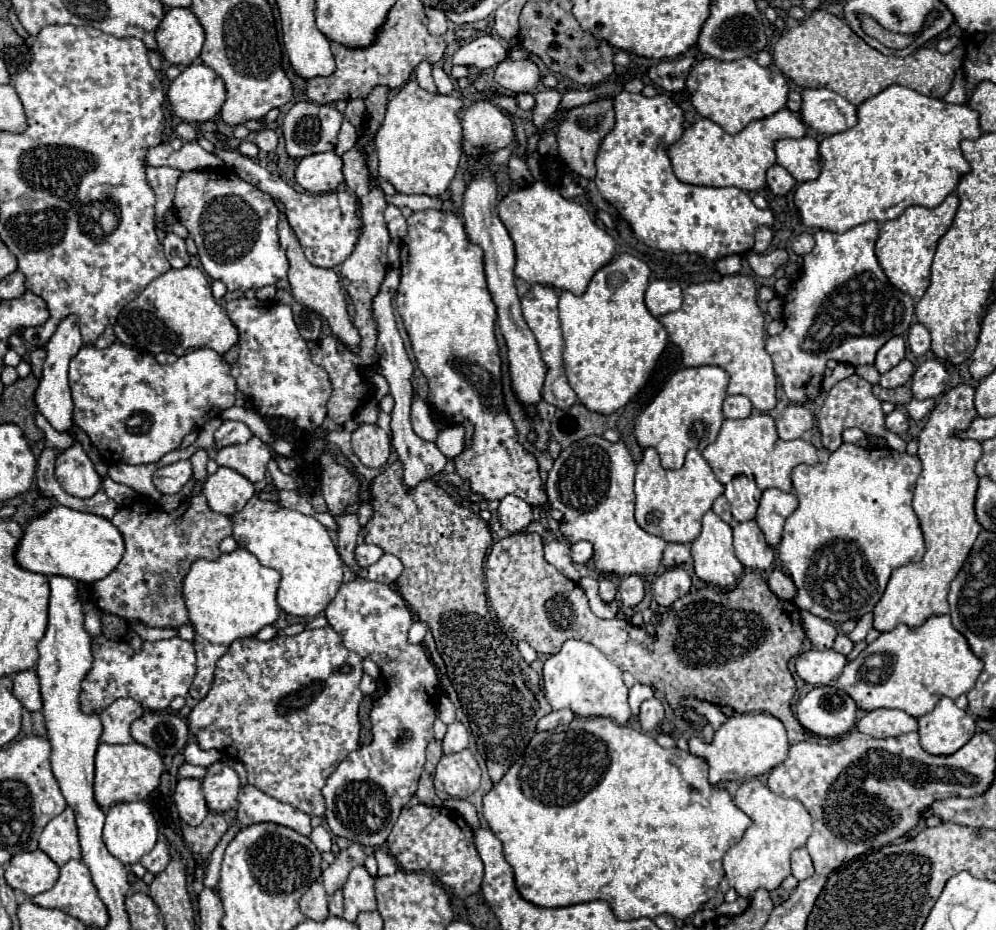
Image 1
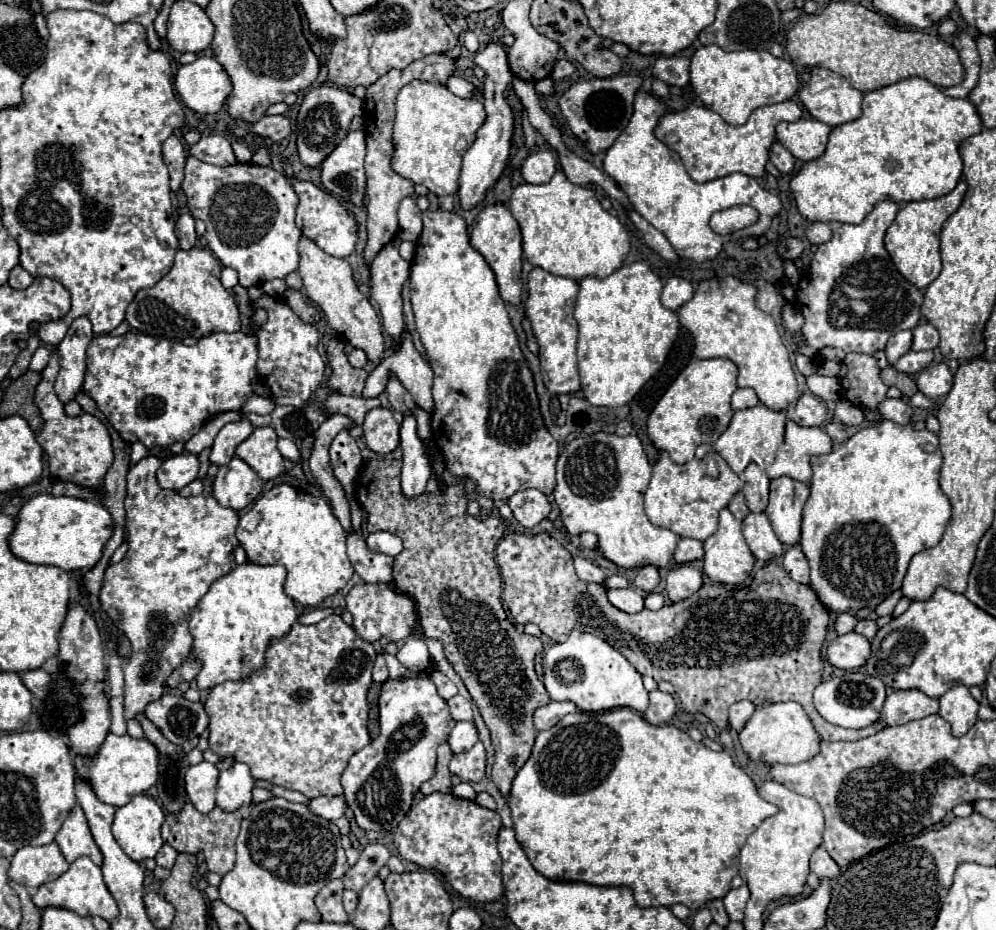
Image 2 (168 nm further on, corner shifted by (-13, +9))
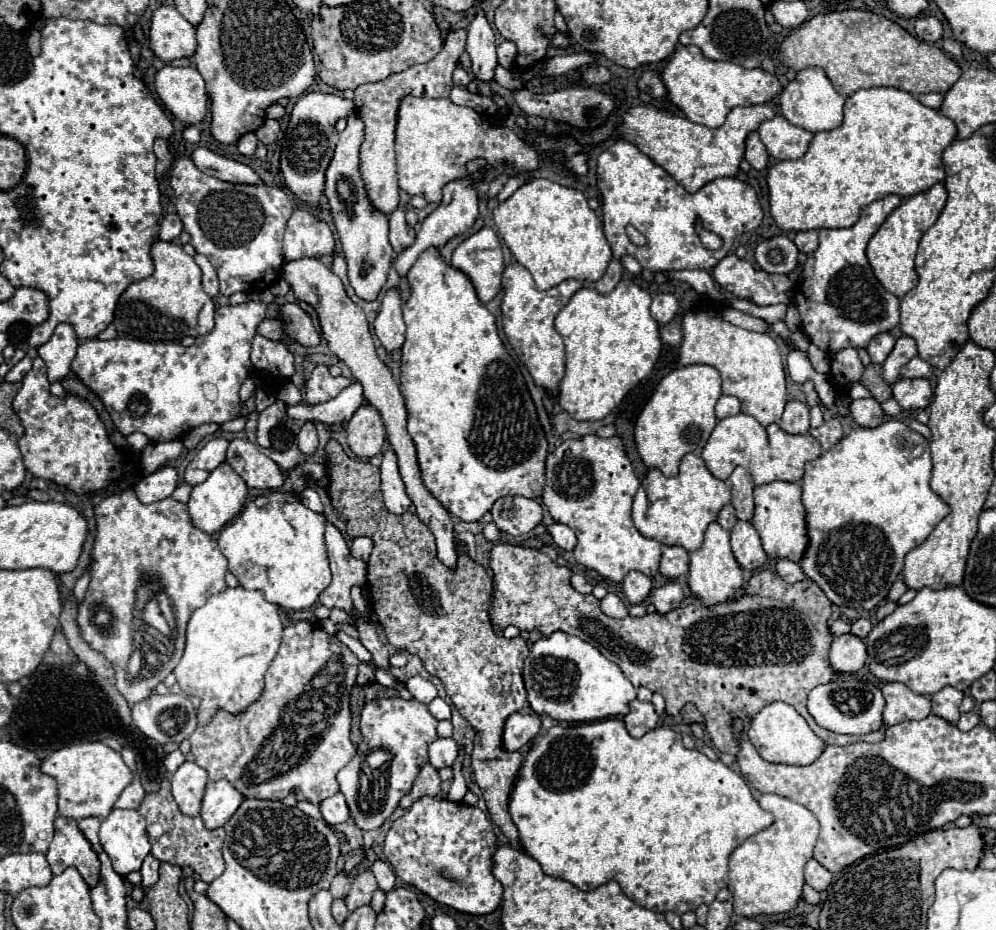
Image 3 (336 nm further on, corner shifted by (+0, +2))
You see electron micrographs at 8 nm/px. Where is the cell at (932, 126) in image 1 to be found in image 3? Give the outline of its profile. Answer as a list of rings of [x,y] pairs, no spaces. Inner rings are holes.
[[[869,88],[869,90],[857,90],[853,96],[847,98],[845,102],[845,120],[839,128],[835,130],[829,130],[829,132],[817,132],[809,144],[809,150],[803,158],[799,160],[783,160],[783,162],[777,162],[775,166],[769,168],[769,174],[767,174],[767,184],[769,184],[769,204],[771,204],[771,216],[775,218],[777,226],[783,228],[783,230],[819,230],[819,228],[849,228],[857,222],[859,218],[859,212],[875,202],[875,200],[881,200],[889,194],[895,194],[899,198],[909,198],[909,196],[915,196],[915,194],[921,194],[921,192],[927,192],[931,186],[939,184],[939,182],[945,182],[945,166],[943,166],[943,160],[941,160],[941,154],[943,150],[957,138],[957,126],[953,120],[949,120],[947,116],[943,116],[939,110],[935,108],[929,108],[929,106],[923,106],[913,94],[905,92],[905,90],[899,90],[899,88]]]

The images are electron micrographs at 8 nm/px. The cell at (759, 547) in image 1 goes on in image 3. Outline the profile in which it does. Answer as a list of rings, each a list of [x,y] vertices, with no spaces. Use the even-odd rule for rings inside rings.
[[[737,522],[731,530],[731,548],[741,568],[757,570],[767,562],[759,534],[751,522]]]

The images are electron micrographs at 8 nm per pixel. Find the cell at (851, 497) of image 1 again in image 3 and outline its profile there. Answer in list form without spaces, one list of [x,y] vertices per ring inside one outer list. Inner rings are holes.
[[[889,420],[883,422],[877,428],[857,428],[851,434],[847,434],[839,444],[835,444],[831,450],[827,450],[825,454],[821,454],[817,460],[807,462],[805,466],[805,476],[803,476],[803,506],[807,512],[807,536],[809,536],[809,544],[805,548],[805,554],[799,562],[803,574],[813,580],[829,598],[831,604],[835,606],[849,606],[849,608],[857,608],[857,610],[871,610],[875,606],[879,606],[885,596],[887,590],[893,586],[893,582],[897,580],[901,568],[903,568],[903,560],[905,554],[917,546],[921,546],[929,534],[933,532],[933,528],[941,522],[941,518],[945,518],[949,514],[949,506],[929,488],[929,478],[931,478],[931,454],[929,454],[929,442],[913,432],[909,426],[905,426],[899,420]]]

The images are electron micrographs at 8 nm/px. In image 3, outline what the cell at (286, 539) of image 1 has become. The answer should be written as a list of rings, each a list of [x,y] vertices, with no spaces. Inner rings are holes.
[[[271,492],[249,502],[235,520],[223,526],[217,542],[243,588],[263,590],[267,602],[297,612],[309,610],[331,584],[323,530],[325,514],[305,508],[295,494]]]

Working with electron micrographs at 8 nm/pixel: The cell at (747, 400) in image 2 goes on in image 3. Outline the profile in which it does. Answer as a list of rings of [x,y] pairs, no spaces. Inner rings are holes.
[[[721,396],[717,406],[715,406],[715,414],[717,418],[727,418],[727,416],[733,416],[733,414],[739,414],[741,412],[741,404],[735,396]]]

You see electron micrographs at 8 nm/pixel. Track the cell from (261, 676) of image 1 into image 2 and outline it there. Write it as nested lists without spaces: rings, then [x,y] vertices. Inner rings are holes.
[[[330,615],[316,625],[294,623],[284,639],[272,641],[266,651],[266,667],[248,679],[226,681],[216,685],[204,705],[210,717],[210,751],[222,757],[216,767],[228,769],[234,761],[246,763],[254,779],[270,781],[286,789],[304,793],[308,799],[320,795],[340,795],[340,775],[348,759],[370,743],[368,737],[368,701],[366,693],[372,683],[372,665],[376,649],[360,639],[340,615]]]

